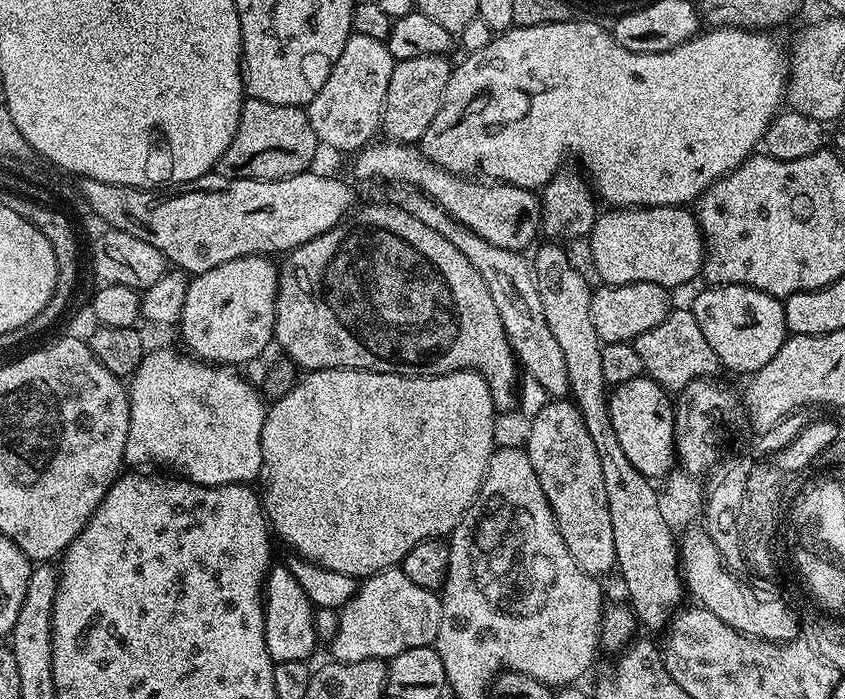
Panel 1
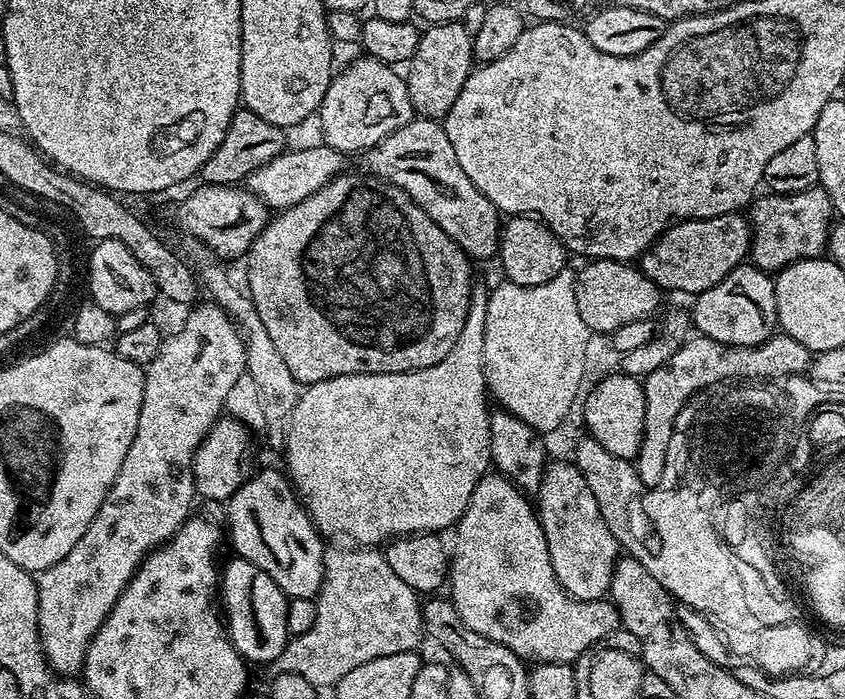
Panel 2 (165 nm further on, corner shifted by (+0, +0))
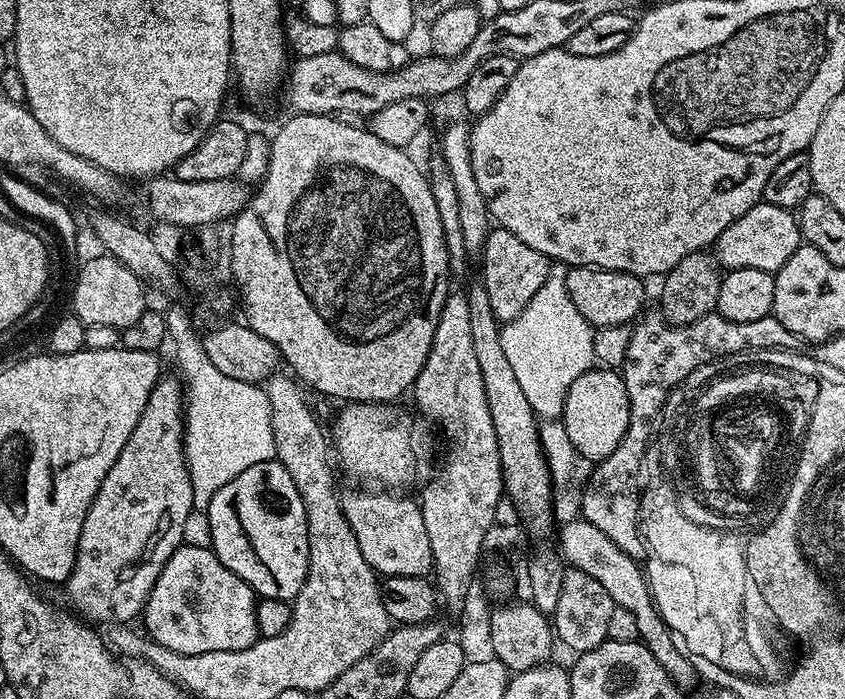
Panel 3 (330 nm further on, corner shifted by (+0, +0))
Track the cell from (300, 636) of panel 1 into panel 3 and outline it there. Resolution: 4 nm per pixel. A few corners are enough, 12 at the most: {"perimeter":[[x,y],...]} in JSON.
{"perimeter":[[185,542],[142,613],[166,650],[246,650],[257,595]]}

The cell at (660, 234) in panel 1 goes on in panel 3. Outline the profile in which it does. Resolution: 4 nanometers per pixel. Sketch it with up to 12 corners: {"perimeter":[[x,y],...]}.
{"perimeter":[[761,202],[714,245],[724,270],[774,274],[801,243],[799,219]]}

